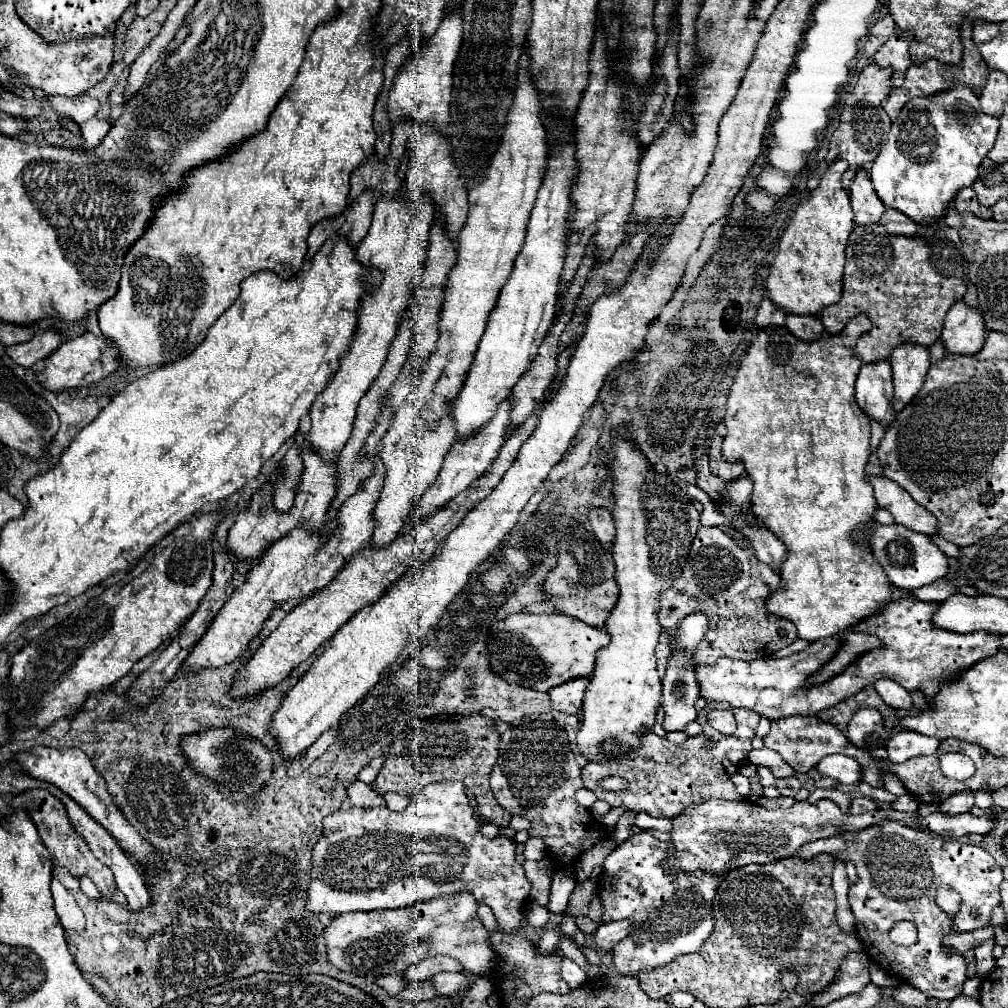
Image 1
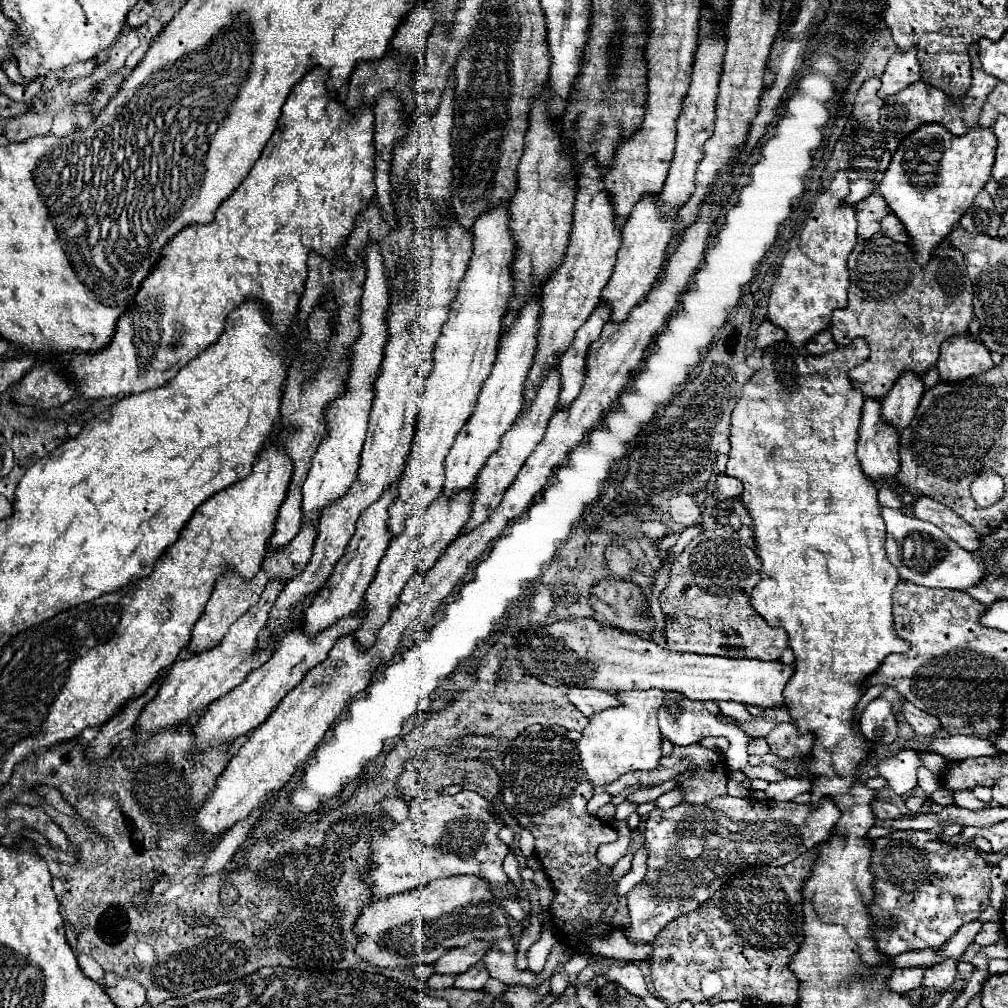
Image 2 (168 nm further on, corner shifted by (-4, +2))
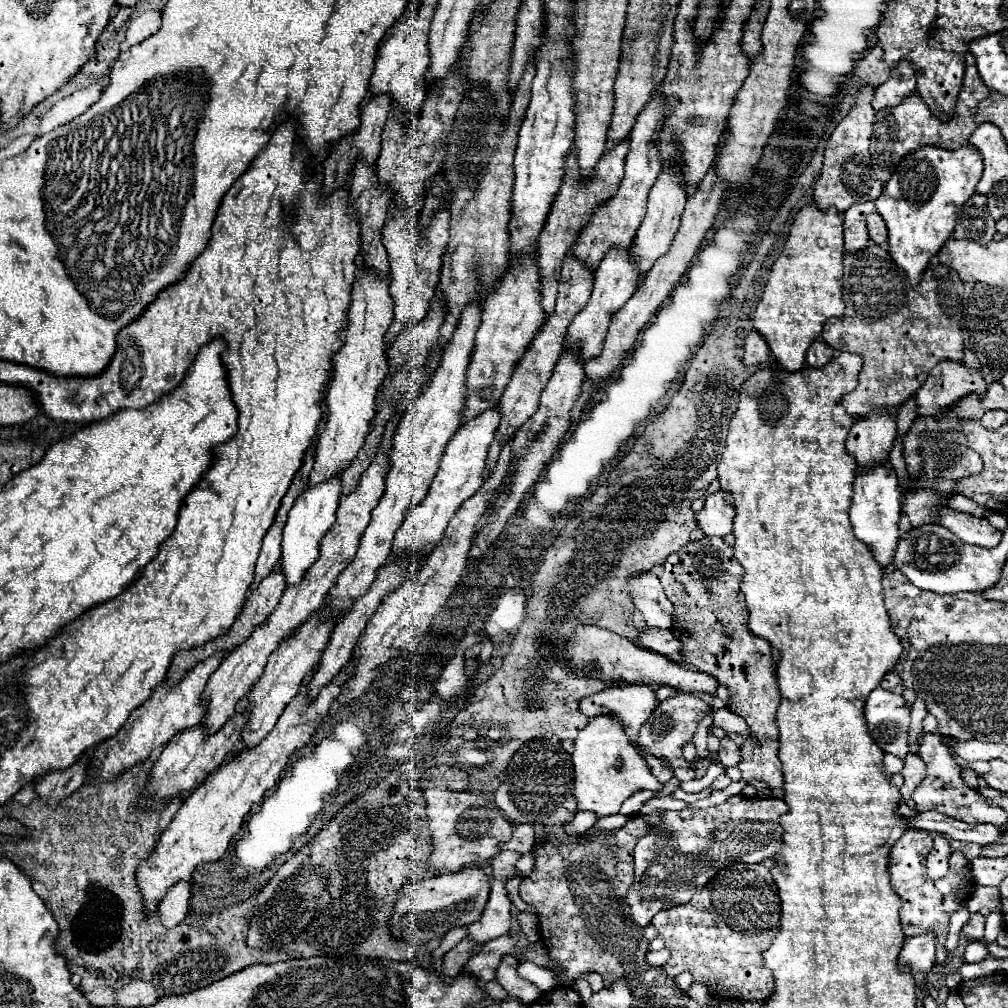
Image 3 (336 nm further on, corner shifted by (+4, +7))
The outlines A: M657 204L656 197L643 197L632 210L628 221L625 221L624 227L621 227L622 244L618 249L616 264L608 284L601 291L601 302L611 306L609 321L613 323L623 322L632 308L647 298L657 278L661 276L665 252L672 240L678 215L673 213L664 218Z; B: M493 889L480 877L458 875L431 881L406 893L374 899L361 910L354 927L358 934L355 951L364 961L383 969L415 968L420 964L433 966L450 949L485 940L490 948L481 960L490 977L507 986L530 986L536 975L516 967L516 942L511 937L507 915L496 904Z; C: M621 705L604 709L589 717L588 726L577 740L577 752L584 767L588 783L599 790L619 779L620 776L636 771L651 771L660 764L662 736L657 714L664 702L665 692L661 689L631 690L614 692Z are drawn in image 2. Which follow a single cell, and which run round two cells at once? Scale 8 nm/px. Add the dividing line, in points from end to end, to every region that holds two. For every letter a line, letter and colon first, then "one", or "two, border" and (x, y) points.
A: one
B: one
C: one

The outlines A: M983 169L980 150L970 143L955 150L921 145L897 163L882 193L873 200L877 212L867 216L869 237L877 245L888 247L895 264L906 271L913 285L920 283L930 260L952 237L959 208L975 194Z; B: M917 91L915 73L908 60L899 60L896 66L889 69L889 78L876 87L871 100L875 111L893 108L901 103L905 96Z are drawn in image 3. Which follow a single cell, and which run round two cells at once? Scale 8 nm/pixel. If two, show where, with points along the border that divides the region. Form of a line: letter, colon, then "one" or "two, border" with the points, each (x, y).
A: two, border (877, 210), (877, 213), (887, 227), (888, 246)
B: one

